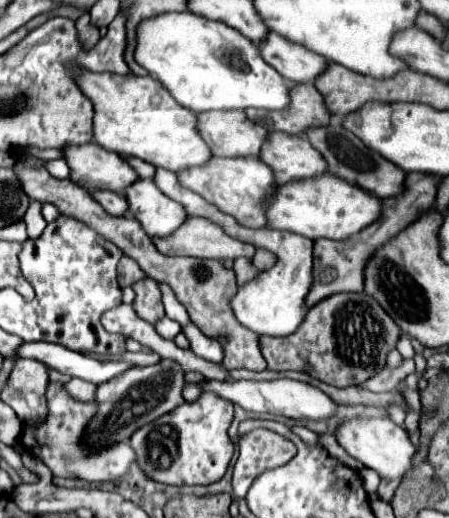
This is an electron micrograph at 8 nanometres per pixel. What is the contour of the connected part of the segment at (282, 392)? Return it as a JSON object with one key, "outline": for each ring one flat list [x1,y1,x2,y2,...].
{"outline":[[277,379,277,381,207,381,203,385,205,391,213,391,235,405,241,405,243,409,251,409,257,413,271,413,271,415,283,415,293,419,325,419,333,415,335,403,319,389,291,381,291,379]]}

